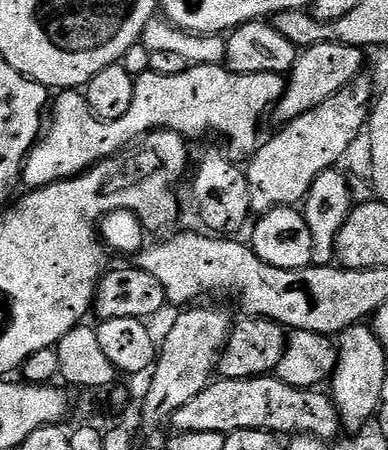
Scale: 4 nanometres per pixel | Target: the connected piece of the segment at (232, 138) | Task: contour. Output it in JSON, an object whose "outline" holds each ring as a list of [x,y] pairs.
{"outline":[[[193,64],[187,72],[179,72],[179,76],[159,76],[152,72],[140,74],[135,79],[135,100],[131,100],[127,116],[119,116],[119,120],[110,122],[100,122],[93,115],[80,89],[60,91],[52,99],[51,113],[41,137],[25,158],[21,177],[29,188],[50,186],[74,178],[106,158],[120,154],[155,130],[169,130],[186,140],[201,138],[208,130],[222,134],[229,141],[229,157],[238,164],[248,163],[259,145],[257,133],[261,130],[261,121],[285,95],[285,83],[286,79],[280,74],[236,74],[221,64]]]}

